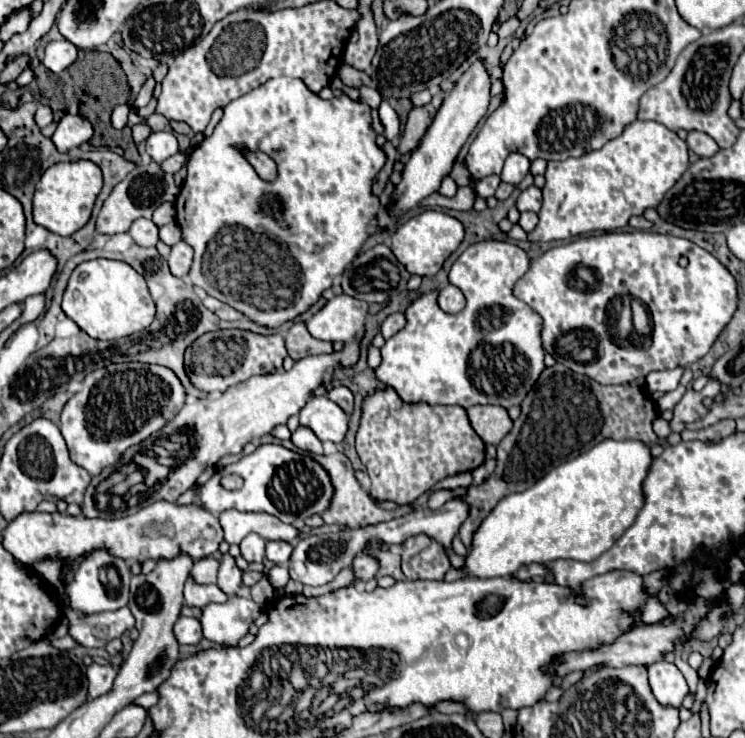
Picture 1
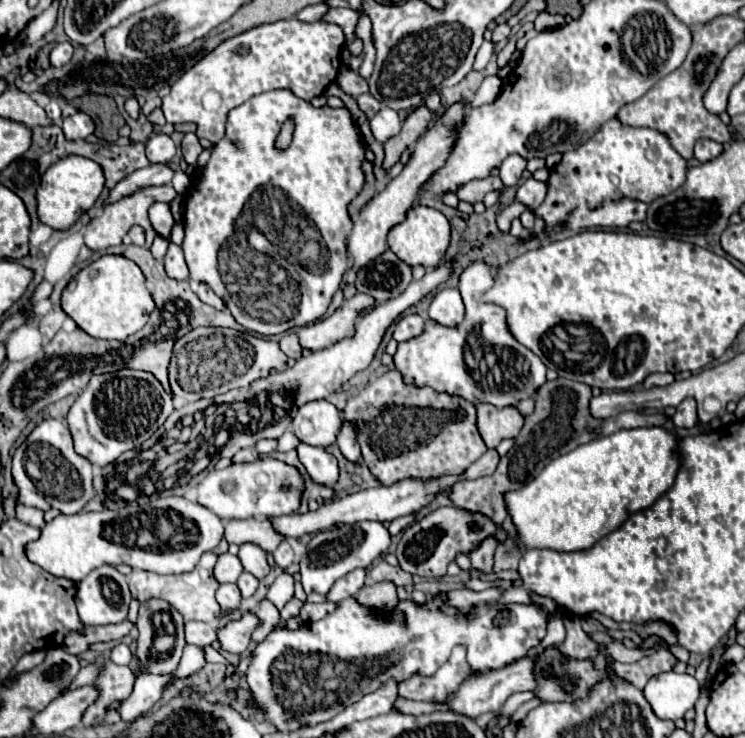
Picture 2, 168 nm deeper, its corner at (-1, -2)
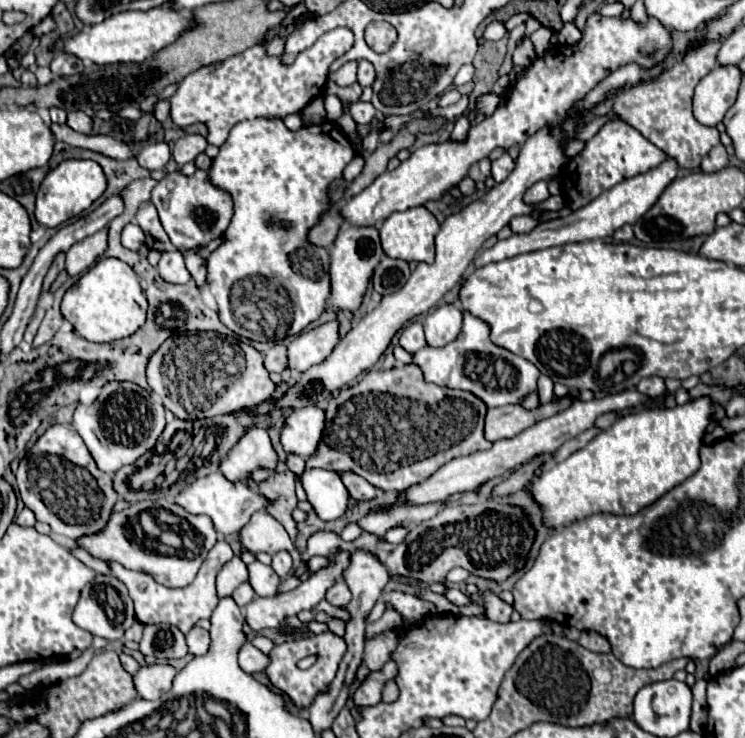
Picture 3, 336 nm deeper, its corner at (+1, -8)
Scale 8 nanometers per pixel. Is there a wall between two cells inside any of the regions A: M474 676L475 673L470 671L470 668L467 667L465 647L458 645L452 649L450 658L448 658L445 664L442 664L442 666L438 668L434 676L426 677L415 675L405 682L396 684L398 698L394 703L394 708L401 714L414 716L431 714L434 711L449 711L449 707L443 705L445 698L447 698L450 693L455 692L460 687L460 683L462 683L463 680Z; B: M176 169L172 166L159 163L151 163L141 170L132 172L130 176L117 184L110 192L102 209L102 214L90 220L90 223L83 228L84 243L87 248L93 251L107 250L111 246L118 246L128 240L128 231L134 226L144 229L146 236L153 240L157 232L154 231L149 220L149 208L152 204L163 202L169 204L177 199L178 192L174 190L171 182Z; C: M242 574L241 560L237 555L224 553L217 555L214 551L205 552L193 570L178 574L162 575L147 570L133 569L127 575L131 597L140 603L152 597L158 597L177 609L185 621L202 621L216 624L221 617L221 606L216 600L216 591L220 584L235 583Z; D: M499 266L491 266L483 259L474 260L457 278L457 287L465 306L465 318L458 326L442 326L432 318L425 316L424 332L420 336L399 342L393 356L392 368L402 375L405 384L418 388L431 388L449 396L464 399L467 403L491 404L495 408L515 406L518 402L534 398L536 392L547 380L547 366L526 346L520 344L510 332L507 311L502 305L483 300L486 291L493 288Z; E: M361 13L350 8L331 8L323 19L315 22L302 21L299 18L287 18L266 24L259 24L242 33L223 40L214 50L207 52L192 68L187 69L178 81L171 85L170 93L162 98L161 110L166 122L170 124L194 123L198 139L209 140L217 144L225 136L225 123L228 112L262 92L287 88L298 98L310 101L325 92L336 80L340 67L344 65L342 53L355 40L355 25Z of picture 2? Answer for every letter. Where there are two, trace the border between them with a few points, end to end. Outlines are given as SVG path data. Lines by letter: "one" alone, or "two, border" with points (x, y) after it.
A: two, border (398, 695), (415, 700), (442, 703)
B: two, border (170, 184), (163, 183), (161, 185), (139, 187), (115, 201), (105, 203)
C: two, border (218, 555), (213, 565), (212, 574), (220, 583)
D: one
E: two, border (322, 19), (337, 23), (341, 27), (345, 35), (346, 45)

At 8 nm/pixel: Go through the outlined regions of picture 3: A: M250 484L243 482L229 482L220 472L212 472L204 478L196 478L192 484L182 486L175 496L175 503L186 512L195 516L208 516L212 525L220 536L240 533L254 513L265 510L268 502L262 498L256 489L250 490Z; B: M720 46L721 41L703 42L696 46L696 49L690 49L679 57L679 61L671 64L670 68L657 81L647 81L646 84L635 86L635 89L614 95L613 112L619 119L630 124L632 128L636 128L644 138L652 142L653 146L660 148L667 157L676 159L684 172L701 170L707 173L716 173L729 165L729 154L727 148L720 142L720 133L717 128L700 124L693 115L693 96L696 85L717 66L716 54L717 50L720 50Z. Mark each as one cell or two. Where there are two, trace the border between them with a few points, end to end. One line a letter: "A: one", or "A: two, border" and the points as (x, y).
A: one
B: two, border (720, 144), (716, 144), (705, 155), (701, 160), (700, 169)

